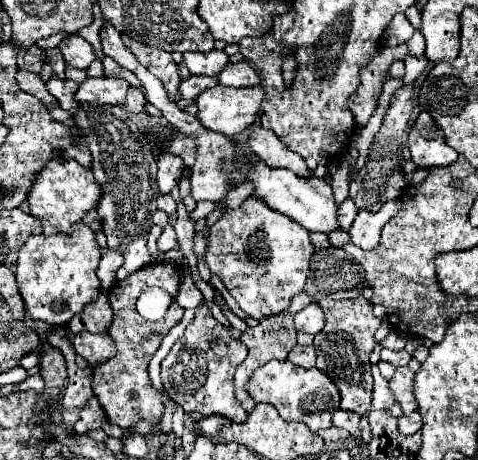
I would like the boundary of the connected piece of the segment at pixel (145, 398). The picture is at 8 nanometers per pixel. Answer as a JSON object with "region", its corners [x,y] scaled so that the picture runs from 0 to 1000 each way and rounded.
{"region":[[[337,570],[337,574],[312,574],[299,587],[278,591],[270,604],[245,613],[228,630],[236,696],[232,696],[232,709],[224,713],[224,722],[245,752],[245,770],[195,800],[195,852],[207,870],[207,878],[215,883],[224,913],[232,922],[266,930],[266,926],[278,926],[295,909],[333,913],[345,891],[341,874],[333,865],[333,852],[320,843],[320,835],[312,826],[308,796],[312,796],[316,774],[333,757],[341,730],[354,722],[358,709],[366,709],[379,696],[383,670],[374,670],[362,657],[341,696],[312,700],[312,696],[299,696],[291,687],[291,678],[282,674],[282,652],[295,643],[295,635],[303,635],[316,622],[341,626],[345,635],[354,635],[366,648],[370,630],[374,630],[374,613],[379,613],[379,583],[366,574],[354,574],[354,570]]]}

